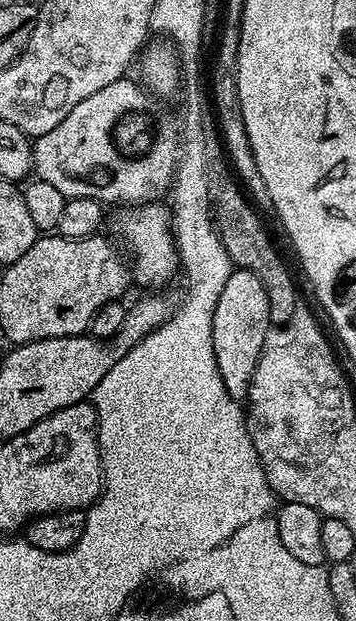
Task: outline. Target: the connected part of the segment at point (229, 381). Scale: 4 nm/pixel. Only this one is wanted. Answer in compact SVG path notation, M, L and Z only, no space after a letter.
M234 268L227 279L227 287L223 287L223 295L219 295L219 303L215 303L215 311L211 322L211 343L215 347L215 363L227 391L233 397L245 399L250 396L255 367L259 363L259 355L263 351L263 339L269 334L269 293L266 282L261 281L254 273L246 269Z

